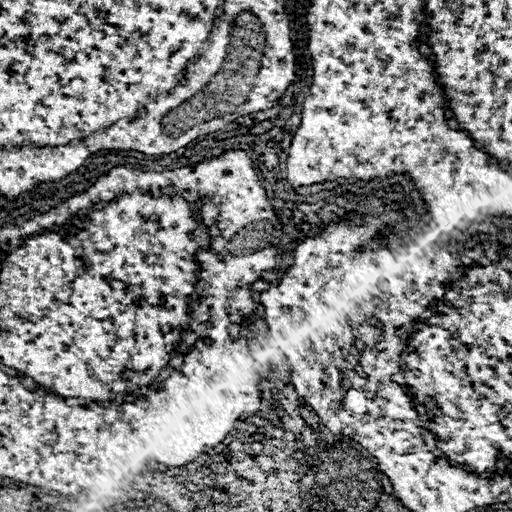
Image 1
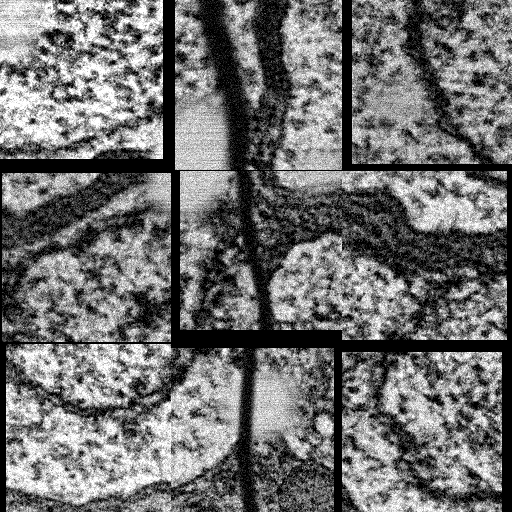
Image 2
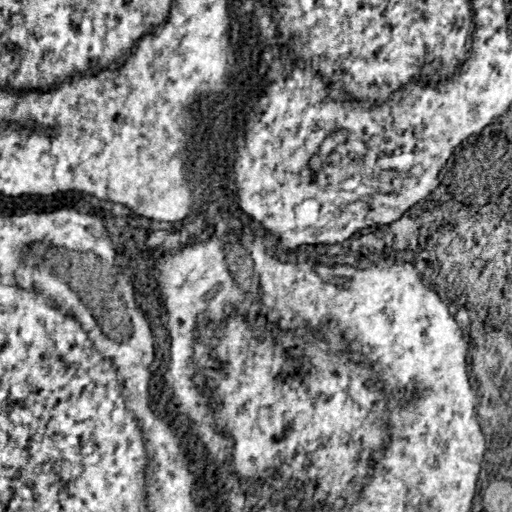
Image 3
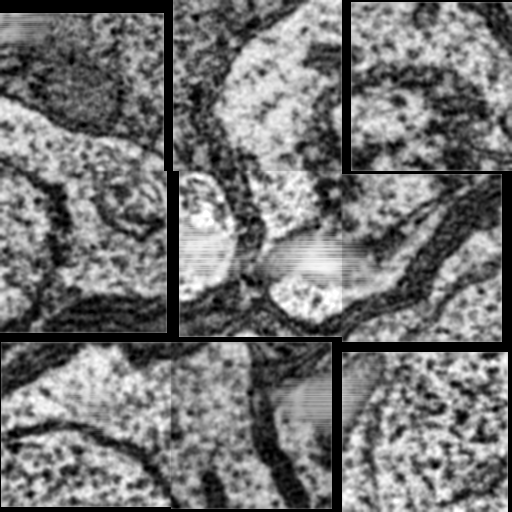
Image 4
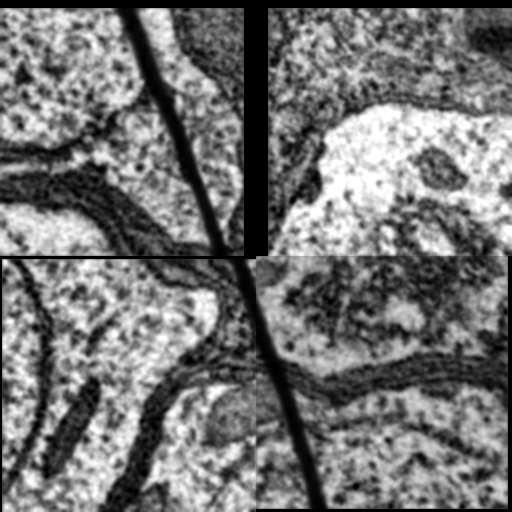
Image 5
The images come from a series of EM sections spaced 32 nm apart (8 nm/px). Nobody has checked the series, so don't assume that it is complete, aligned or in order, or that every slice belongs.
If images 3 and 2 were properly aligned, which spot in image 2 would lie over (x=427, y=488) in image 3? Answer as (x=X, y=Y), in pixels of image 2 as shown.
(x=33, y=447)

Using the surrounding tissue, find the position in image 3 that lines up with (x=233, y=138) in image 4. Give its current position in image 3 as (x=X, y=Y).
(x=374, y=280)

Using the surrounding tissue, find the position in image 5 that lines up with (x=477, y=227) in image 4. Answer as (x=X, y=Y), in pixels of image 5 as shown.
(x=430, y=388)

